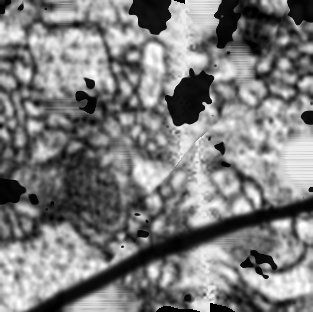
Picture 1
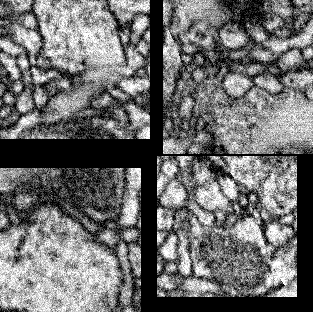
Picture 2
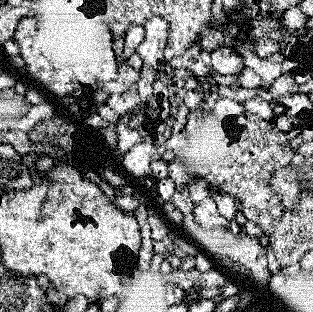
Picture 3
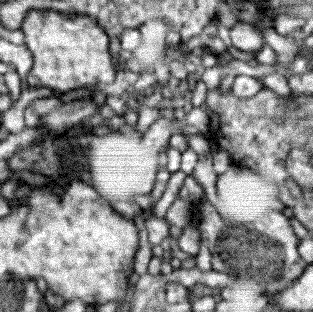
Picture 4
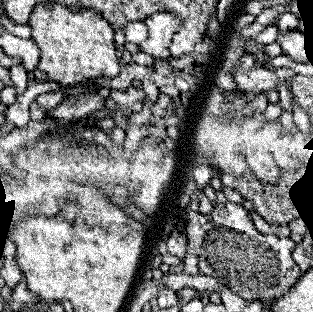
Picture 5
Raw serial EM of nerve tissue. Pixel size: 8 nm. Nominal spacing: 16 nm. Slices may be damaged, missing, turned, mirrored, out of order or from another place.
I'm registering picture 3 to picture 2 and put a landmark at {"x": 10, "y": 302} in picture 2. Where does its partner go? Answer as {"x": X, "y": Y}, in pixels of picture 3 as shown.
{"x": 29, "y": 266}

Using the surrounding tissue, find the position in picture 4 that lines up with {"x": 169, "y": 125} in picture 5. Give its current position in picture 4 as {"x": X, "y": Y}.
{"x": 176, "y": 107}

